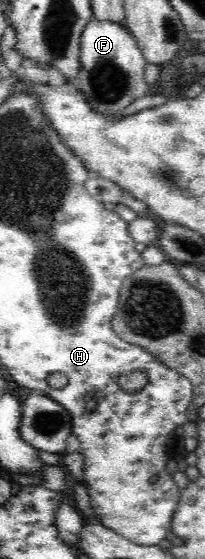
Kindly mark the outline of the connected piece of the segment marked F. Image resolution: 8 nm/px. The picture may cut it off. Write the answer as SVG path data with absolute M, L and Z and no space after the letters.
M93 18L86 23L80 37L80 66L77 78L86 101L96 113L117 115L132 101L148 95L144 76L147 61L135 37L122 22L100 21Z

